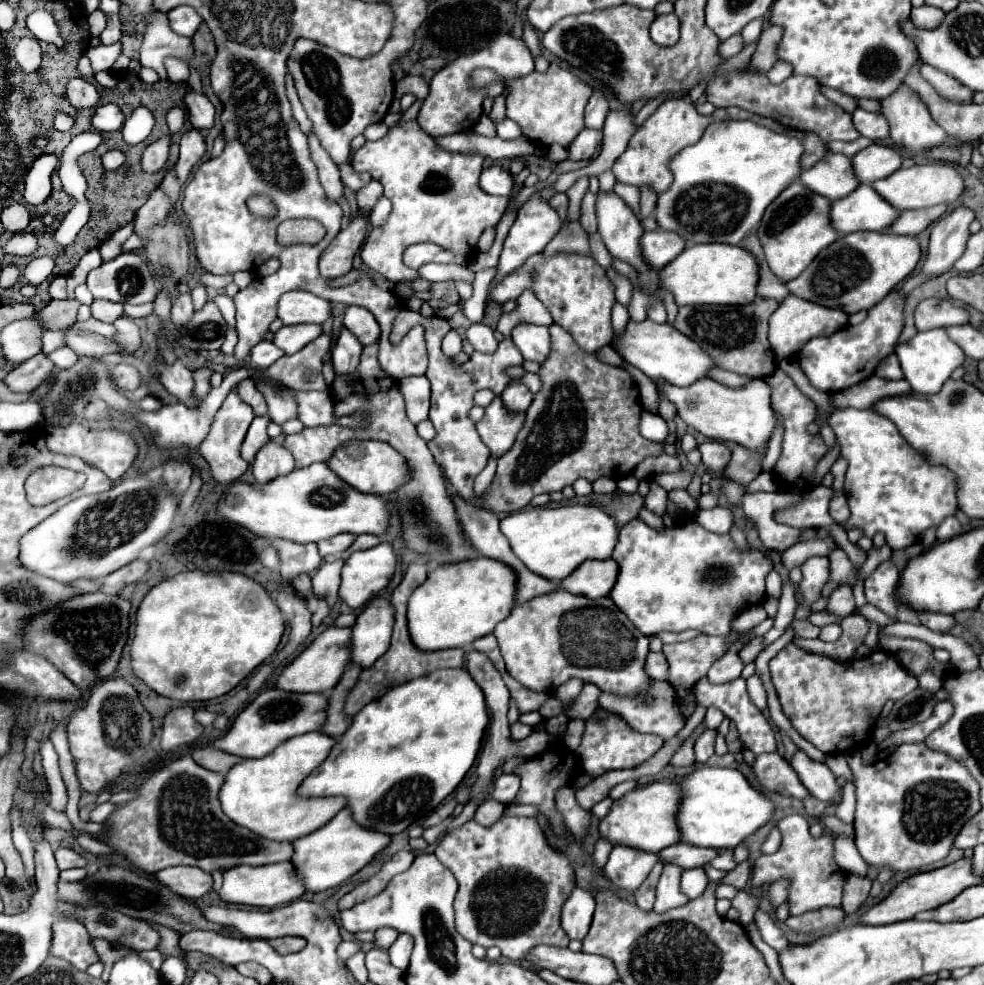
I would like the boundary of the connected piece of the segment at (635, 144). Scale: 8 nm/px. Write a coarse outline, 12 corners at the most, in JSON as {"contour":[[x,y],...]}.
{"contour":[[667,99],[613,165],[621,183],[673,183],[669,161],[701,139],[711,117]]}

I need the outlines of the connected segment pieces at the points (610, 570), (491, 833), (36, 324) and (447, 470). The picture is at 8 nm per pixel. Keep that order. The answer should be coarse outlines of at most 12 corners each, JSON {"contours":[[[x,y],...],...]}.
{"contours":[[[613,559],[585,561],[561,587],[591,599],[607,597],[619,567]],[[535,817],[471,819],[435,855],[455,927],[521,961],[567,947],[575,871]],[[37,315],[1,331],[5,359],[23,363],[41,353],[45,325]],[[423,319],[431,381],[427,445],[465,499],[491,453],[467,417],[473,393],[501,391],[523,365],[511,339],[451,367],[449,327]]]}

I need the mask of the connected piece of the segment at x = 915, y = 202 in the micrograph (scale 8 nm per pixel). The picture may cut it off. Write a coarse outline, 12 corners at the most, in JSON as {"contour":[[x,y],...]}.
{"contour":[[949,163],[873,181],[897,211],[951,205],[963,179]]}

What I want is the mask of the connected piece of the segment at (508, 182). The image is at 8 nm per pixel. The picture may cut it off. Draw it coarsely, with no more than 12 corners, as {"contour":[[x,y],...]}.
{"contour":[[501,165],[483,169],[479,185],[489,195],[509,195],[513,175]]}

